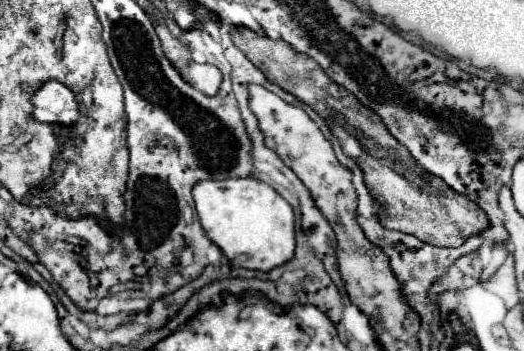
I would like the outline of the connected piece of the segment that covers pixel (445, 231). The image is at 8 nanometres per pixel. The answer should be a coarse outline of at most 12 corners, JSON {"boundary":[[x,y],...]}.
{"boundary":[[281,40],[233,44],[327,120],[385,228],[457,248],[487,214]]}

